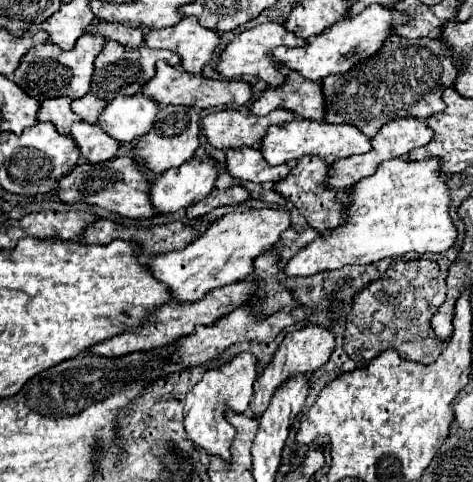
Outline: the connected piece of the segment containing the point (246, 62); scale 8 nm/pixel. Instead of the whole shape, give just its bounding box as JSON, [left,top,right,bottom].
[214,23,302,87]

